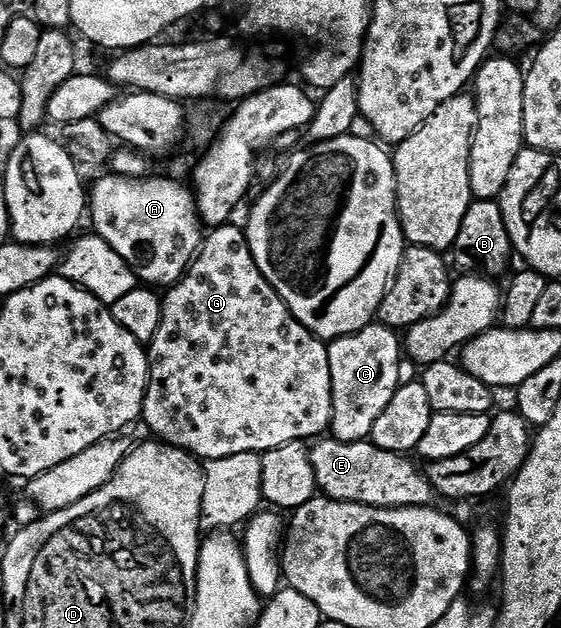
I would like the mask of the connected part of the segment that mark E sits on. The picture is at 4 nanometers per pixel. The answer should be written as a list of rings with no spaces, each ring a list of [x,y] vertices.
[[[323,439],[316,445],[319,446],[311,449],[311,462],[315,483],[322,496],[329,497],[333,501],[348,501],[378,509],[422,509],[434,502],[431,500],[436,500],[436,491],[429,483],[426,472],[422,468],[418,469],[411,462],[410,456],[381,451],[381,447],[371,444],[370,440],[345,443],[334,439]]]

